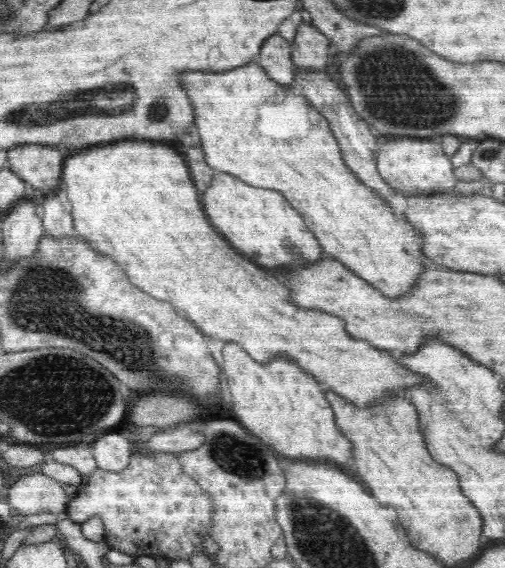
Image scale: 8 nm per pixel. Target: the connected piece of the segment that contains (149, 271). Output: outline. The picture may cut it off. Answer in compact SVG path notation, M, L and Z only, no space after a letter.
M149 140L117 141L115 145L109 145L109 143L107 145L95 145L95 147L89 147L85 151L79 151L75 155L69 155L64 158L61 185L66 190L67 197L73 207L72 219L77 237L83 237L84 241L87 241L98 253L113 259L117 264L121 265L125 269L127 277L131 279L130 283L133 283L135 288L141 289L150 297L157 297L161 301L169 301L175 309L181 309L187 315L187 319L193 321L201 329L201 333L205 333L206 336L219 337L225 343L229 343L229 341L237 343L257 362L265 363L273 358L289 357L291 360L295 360L301 368L305 369L305 372L311 373L325 389L341 394L343 398L357 404L357 406L368 406L375 400L382 400L387 396L391 396L391 399L397 399L397 397L401 397L402 391L406 387L428 384L426 377L399 365L394 352L373 348L367 341L351 337L345 331L344 321L340 317L325 313L320 309L303 309L288 301L290 291L279 277L269 274L265 268L255 265L247 257L242 256L232 248L224 237L216 232L216 229L206 217L202 209L202 203L199 200L198 189L191 179L188 165L185 163L182 150L178 146Z

